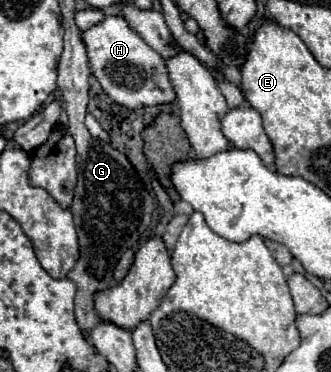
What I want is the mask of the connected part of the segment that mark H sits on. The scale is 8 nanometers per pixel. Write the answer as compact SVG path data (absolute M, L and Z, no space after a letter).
M106 16L104 22L92 26L82 34L82 40L88 50L92 74L102 84L104 92L112 96L118 104L128 108L144 108L144 106L160 106L170 104L176 98L172 88L166 60L154 52L122 16Z

